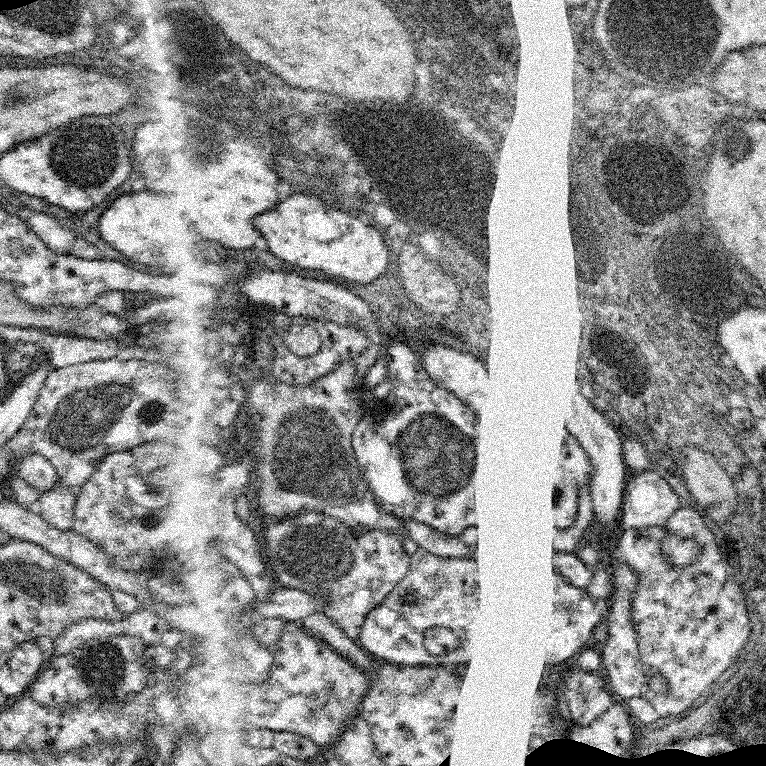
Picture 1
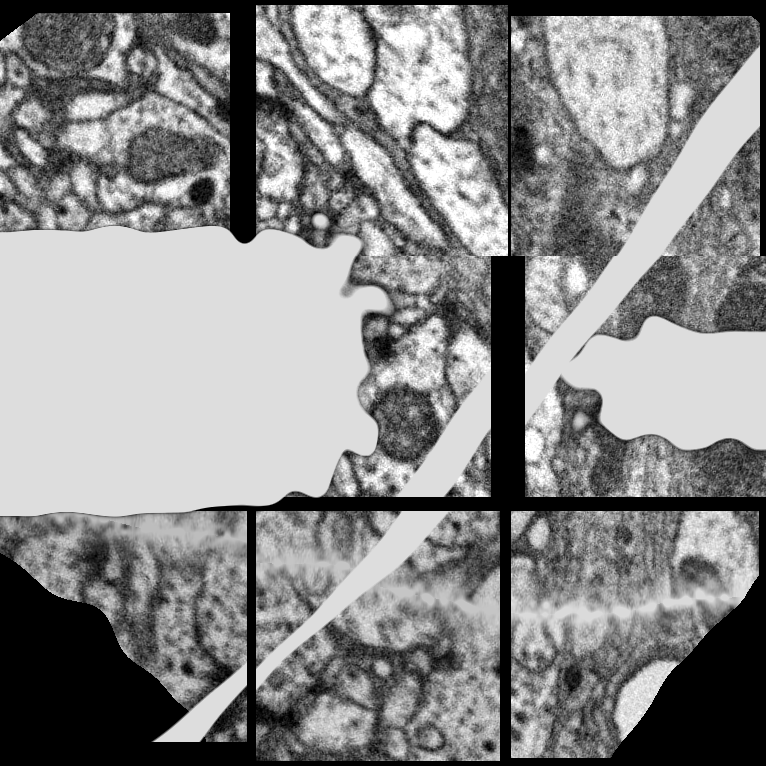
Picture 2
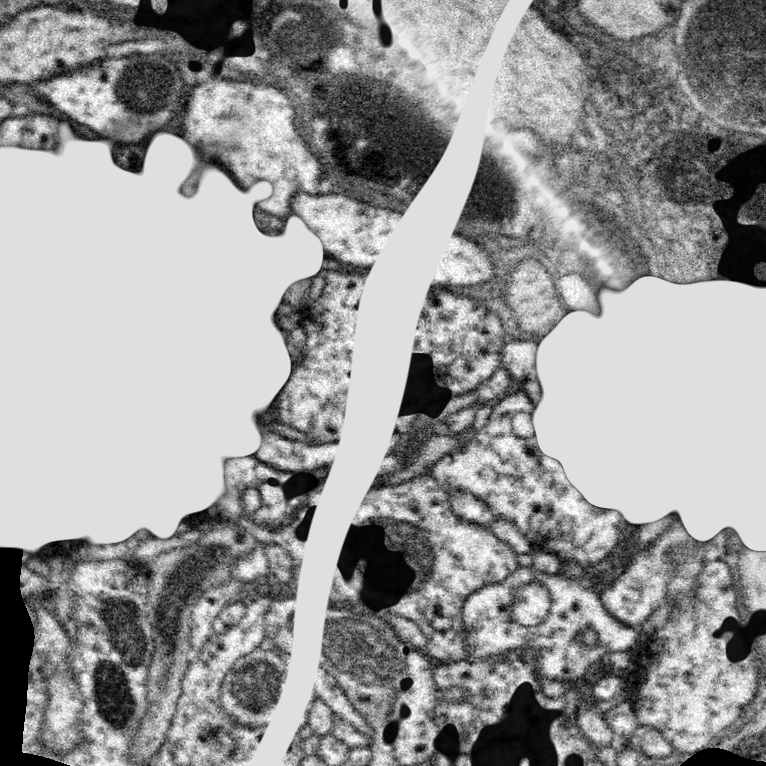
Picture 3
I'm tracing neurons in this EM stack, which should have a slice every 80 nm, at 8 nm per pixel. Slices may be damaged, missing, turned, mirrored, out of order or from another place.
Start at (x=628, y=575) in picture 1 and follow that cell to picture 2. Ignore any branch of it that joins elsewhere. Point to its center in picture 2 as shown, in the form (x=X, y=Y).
(x=398, y=705)

